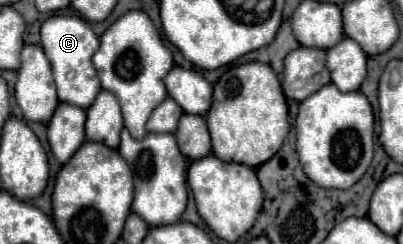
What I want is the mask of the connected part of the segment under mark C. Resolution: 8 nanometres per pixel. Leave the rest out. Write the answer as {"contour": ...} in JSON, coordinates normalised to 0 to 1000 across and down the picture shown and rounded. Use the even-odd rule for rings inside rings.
{"contour":[[[124,66],[99,115],[99,148],[99,180],[114,205],[114,238],[124,238],[124,262],[134,270],[134,336],[144,352],[146,414],[213,451],[248,377],[248,328],[228,262],[228,230],[248,189],[243,148],[228,131],[218,90],[194,66]]]}

